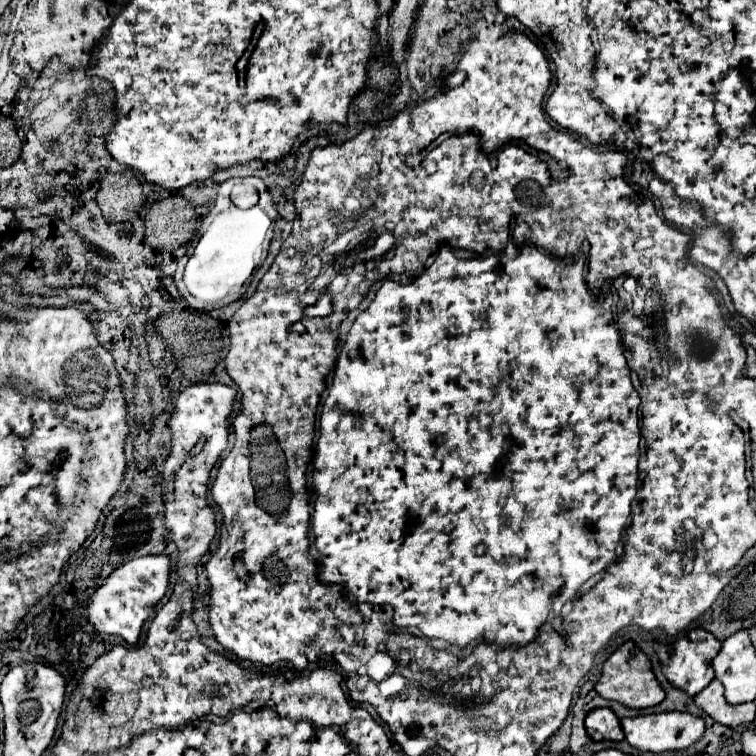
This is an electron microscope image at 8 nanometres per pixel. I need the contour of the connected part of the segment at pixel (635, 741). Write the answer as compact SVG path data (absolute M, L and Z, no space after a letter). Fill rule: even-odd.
M662 712L662 714L648 714L636 718L622 718L622 728L626 740L644 752L664 752L664 750L684 750L704 734L704 720L700 716L692 716L688 712Z

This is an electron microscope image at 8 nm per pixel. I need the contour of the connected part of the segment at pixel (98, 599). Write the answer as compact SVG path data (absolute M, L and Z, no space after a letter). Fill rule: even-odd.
M148 554L140 556L136 560L130 560L128 564L116 568L100 586L86 606L88 622L94 624L98 632L116 634L122 636L128 644L136 644L144 622L154 612L154 606L162 600L162 596L168 590L168 578L170 578L170 558L166 554Z

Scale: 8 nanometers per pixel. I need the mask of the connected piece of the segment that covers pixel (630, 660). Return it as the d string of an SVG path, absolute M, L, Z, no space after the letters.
M632 640L622 644L606 660L606 664L602 668L602 676L596 684L596 692L606 700L616 700L616 702L622 702L632 708L648 708L648 706L656 706L664 700L664 690L652 672L652 664L650 664L648 656Z

